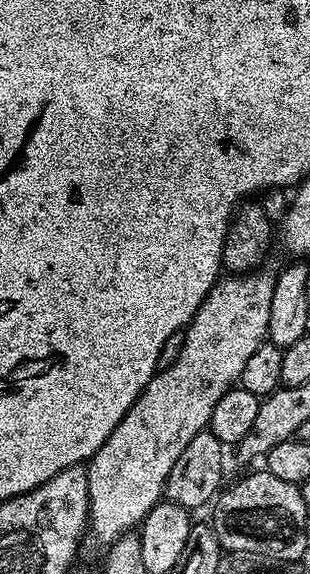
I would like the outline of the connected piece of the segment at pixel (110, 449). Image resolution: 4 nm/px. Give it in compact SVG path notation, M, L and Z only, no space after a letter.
M250 272L248 274L229 274L218 277L217 282L207 292L201 307L185 327L183 348L179 352L179 360L171 364L171 368L158 370L147 388L135 400L135 404L127 412L120 424L111 432L111 436L99 448L94 458L87 463L89 472L89 525L88 529L99 541L111 544L122 534L140 527L141 521L162 501L167 484L167 476L171 476L171 468L175 468L175 460L183 456L183 448L199 436L201 430L208 427L211 412L215 412L215 404L223 400L228 390L240 383L243 367L269 336L271 320L271 292L275 288L275 277L272 273Z

